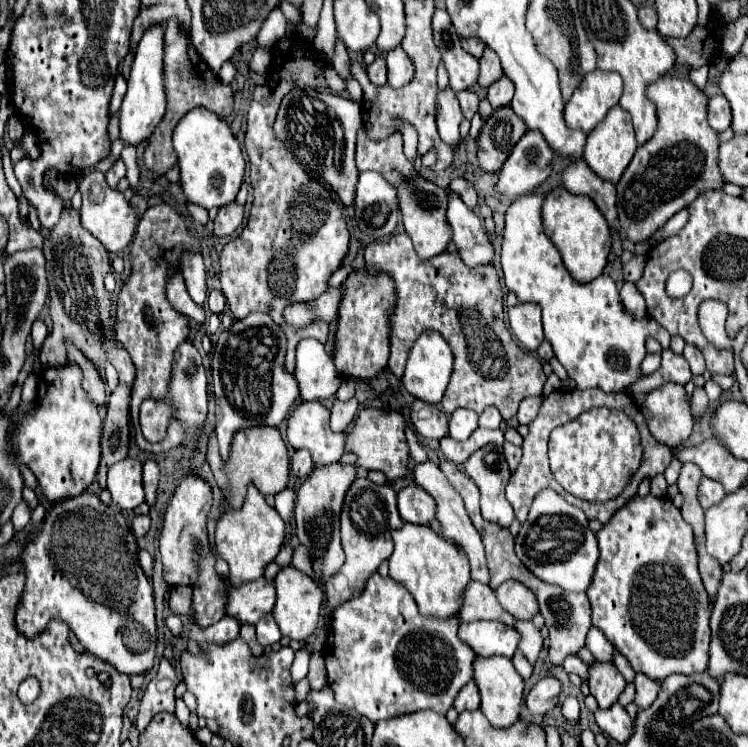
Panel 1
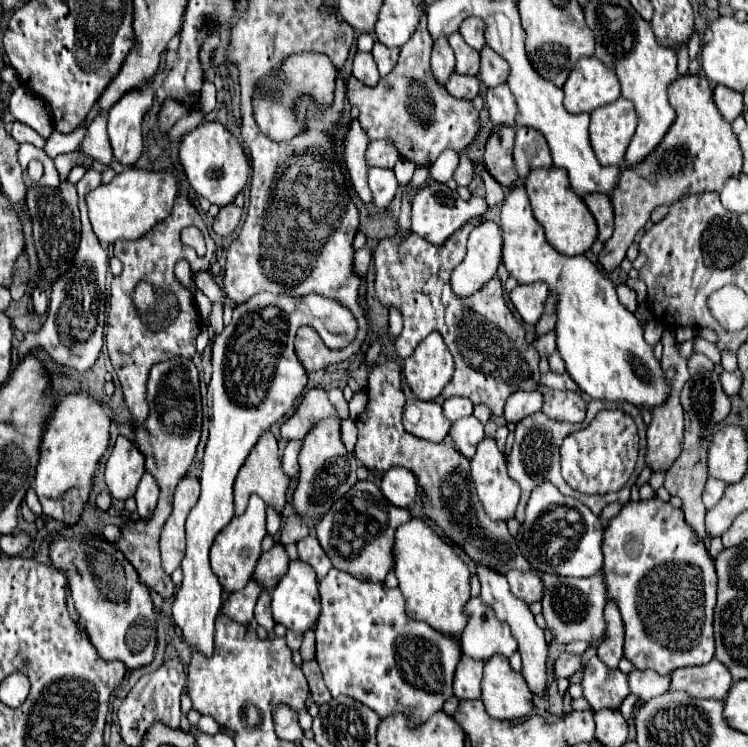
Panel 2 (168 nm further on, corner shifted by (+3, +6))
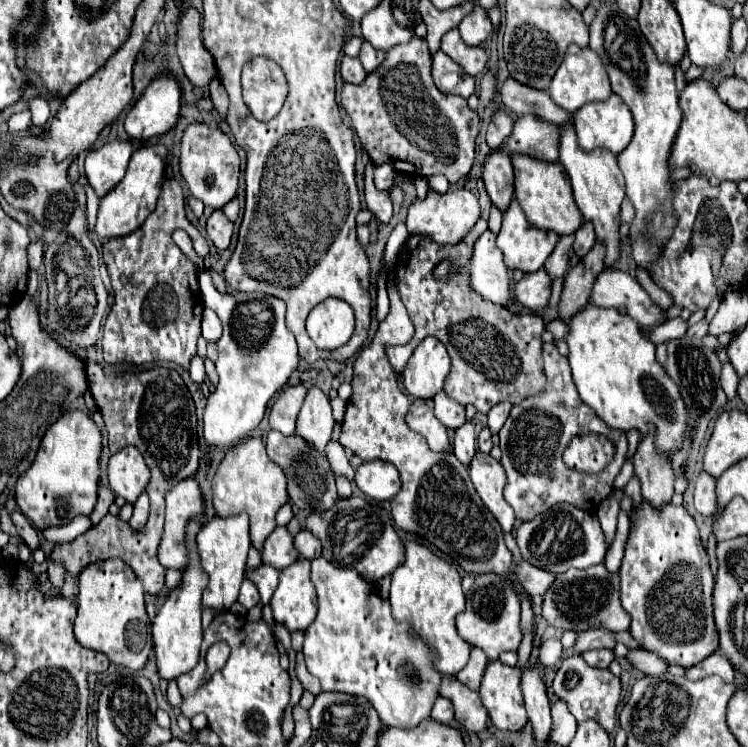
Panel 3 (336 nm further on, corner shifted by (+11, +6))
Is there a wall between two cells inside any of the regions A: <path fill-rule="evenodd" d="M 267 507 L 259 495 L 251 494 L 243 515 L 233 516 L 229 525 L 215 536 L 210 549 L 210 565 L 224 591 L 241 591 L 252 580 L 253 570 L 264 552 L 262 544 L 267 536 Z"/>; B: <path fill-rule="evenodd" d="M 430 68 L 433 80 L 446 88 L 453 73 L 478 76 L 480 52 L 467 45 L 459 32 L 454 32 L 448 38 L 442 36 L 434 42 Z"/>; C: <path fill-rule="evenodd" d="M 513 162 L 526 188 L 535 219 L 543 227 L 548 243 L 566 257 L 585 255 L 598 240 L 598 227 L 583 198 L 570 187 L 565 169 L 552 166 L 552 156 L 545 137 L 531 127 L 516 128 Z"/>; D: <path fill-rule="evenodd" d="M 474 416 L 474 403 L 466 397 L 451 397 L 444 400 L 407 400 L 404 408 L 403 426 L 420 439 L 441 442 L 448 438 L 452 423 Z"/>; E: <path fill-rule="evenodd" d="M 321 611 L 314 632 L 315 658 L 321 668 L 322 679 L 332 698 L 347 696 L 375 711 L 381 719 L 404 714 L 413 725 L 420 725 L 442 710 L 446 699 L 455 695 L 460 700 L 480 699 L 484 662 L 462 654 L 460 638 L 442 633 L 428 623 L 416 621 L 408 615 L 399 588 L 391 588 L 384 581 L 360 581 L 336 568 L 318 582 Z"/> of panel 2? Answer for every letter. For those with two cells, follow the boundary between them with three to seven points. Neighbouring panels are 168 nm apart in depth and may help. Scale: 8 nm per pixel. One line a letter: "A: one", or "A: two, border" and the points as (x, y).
A: one
B: two, border (448, 38), (447, 41), (455, 60), (454, 72)
C: two, border (552, 166), (532, 170), (522, 182)
D: two, border (441, 400), (443, 414), (451, 424)
E: two, border (462, 654), (454, 671), (453, 694)

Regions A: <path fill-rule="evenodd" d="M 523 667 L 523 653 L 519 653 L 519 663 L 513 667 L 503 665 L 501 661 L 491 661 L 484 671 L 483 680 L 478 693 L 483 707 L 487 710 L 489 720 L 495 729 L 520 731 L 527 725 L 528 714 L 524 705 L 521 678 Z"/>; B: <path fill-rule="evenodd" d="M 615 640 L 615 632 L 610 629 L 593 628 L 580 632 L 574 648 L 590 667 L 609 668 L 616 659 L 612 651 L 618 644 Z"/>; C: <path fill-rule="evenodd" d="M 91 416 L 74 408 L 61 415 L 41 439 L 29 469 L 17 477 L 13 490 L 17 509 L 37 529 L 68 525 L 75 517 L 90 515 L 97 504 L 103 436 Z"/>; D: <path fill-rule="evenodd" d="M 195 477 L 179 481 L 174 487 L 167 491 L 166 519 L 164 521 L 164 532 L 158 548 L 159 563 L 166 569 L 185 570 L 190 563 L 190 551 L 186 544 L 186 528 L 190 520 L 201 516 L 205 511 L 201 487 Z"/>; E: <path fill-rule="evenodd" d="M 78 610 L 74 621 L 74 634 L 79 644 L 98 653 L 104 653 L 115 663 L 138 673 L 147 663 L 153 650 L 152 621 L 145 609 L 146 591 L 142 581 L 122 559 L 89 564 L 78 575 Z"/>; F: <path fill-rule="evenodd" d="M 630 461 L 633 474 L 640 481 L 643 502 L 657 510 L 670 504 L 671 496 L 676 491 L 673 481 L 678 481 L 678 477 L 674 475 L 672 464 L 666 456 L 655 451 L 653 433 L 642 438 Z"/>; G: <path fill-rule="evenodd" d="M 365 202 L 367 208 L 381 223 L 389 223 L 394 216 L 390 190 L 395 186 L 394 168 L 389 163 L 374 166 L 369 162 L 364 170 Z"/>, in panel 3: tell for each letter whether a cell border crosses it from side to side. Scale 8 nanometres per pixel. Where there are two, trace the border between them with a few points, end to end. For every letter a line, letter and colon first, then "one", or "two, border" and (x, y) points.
A: one
B: two, border (611, 650), (606, 647), (596, 647), (587, 649), (580, 654)
C: one
D: one
E: one
F: one
G: two, border (374, 166), (372, 172), (374, 186), (380, 190), (389, 190)

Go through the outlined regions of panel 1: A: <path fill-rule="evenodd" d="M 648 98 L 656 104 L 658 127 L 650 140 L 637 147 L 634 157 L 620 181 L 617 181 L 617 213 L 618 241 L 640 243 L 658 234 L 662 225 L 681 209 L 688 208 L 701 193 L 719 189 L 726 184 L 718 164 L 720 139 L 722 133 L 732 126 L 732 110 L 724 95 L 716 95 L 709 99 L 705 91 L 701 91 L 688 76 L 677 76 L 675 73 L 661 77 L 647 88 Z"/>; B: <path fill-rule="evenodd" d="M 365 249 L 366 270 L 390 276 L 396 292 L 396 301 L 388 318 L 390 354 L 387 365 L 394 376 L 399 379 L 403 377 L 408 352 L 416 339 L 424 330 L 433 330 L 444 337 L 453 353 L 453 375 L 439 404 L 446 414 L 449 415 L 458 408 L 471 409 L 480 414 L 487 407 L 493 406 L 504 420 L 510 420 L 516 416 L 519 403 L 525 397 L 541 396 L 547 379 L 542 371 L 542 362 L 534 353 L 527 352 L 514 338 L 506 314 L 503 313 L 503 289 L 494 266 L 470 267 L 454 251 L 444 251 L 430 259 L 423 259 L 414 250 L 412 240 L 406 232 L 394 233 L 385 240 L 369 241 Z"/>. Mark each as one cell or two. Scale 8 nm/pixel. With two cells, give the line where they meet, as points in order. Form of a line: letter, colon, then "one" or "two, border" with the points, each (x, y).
A: two, border (709, 99), (707, 102), (706, 118), (709, 126), (718, 133)
B: one

